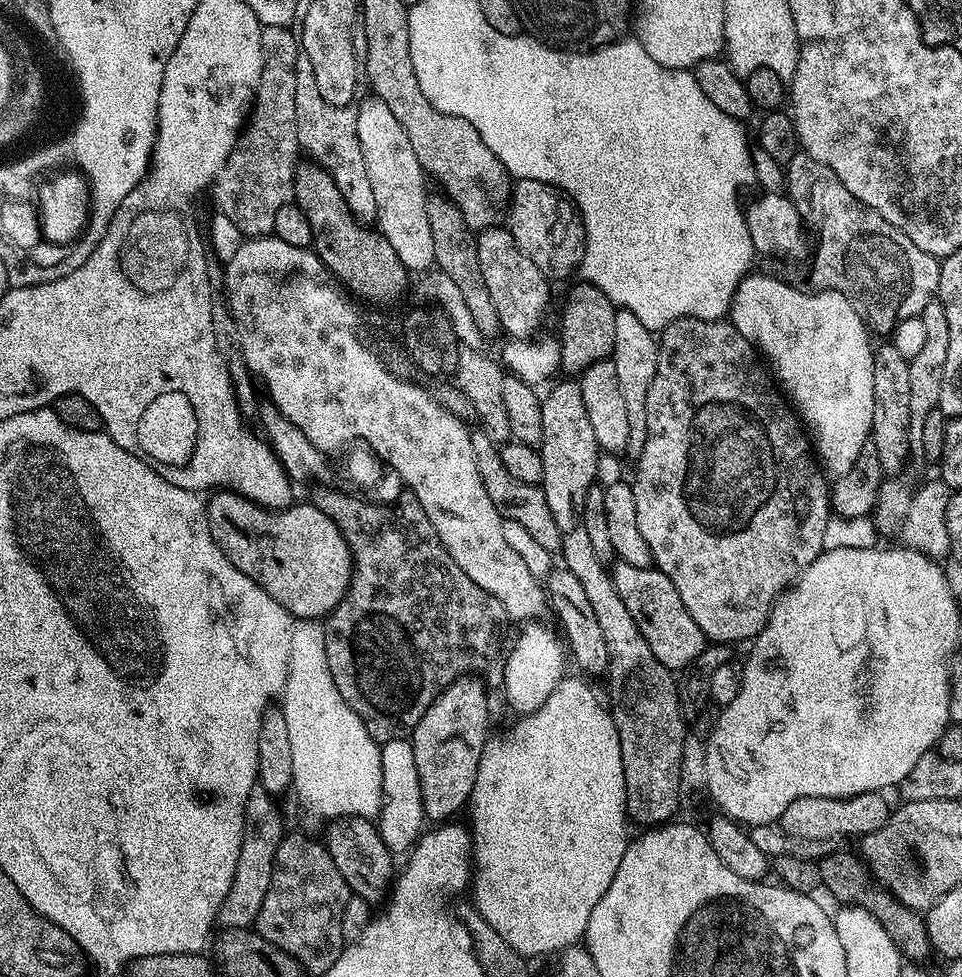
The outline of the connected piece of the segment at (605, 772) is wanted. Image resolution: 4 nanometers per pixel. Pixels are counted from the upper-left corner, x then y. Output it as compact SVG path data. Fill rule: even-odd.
M565 678L565 679L563 679L563 680L561 680L561 682L560 682L560 685L559 685L559 686L557 686L557 688L555 688L555 690L553 690L553 692L552 692L552 693L551 693L551 694L550 694L550 698L546 698L546 702L545 702L545 703L544 703L544 705L543 705L543 706L542 706L542 707L541 707L541 708L539 708L539 710L537 710L537 711L536 711L536 712L530 712L530 713L527 713L527 714L524 714L524 715L521 715L521 716L520 716L520 717L519 717L519 719L517 719L517 720L520 720L520 721L518 721L518 722L517 722L517 724L516 724L516 725L514 725L514 726L513 726L513 728L512 728L512 729L510 729L510 730L509 730L509 732L508 732L508 733L506 733L506 734L505 734L505 736L504 736L504 741L502 741L502 742L501 742L501 744L495 744L495 742L492 742L492 743L489 743L489 744L488 744L488 745L487 745L487 747L485 747L485 750L484 750L484 753L483 753L483 754L482 754L482 758L481 758L481 759L480 759L480 765L479 765L479 766L478 766L478 778L477 778L477 779L476 779L476 781L475 781L475 782L474 782L474 790L473 790L473 791L472 791L472 798L471 798L471 801L470 801L470 809L471 809L471 808L472 808L472 824L471 824L471 823L470 823L470 831L471 831L471 834L472 834L472 859L473 859L473 861L474 861L474 871L473 871L473 873L472 873L472 882L471 882L471 885L470 885L470 900L471 900L471 903L472 903L472 904L473 904L473 905L474 905L474 907L475 907L475 908L477 908L477 909L478 909L478 911L479 911L479 912L480 912L480 913L481 913L481 914L482 914L482 918L486 918L486 922L490 922L490 926L494 926L494 930L498 930L498 934L502 934L502 938L506 938L506 942L510 942L510 946L511 946L511 947L512 947L512 948L513 948L513 949L514 949L514 951L515 951L515 952L516 952L516 953L517 953L517 954L519 954L519 956L523 956L523 957L525 957L525 958L533 958L533 957L532 957L532 956L544 956L544 955L546 955L546 954L547 954L547 952L553 952L553 954L559 954L559 953L561 953L561 952L563 952L563 951L564 951L564 949L565 949L565 948L570 948L570 947L573 947L573 945L575 945L575 944L576 944L576 943L577 943L577 941L579 941L579 940L580 940L580 939L581 939L581 937L583 937L583 935L584 935L584 931L585 931L585 930L586 930L586 926L587 926L587 925L588 925L588 923L589 923L589 922L590 922L590 914L591 914L591 913L592 913L592 911L593 911L593 910L594 910L594 906L598 906L598 898L602 898L602 894L606 894L606 890L607 890L607 889L608 889L608 887L609 887L609 886L610 886L610 882L614 882L614 874L618 874L618 866L619 866L619 865L620 865L620 863L621 863L621 862L622 862L622 854L626 854L626 850L627 850L627 849L628 849L628 846L629 846L629 843L630 843L630 835L629 835L629 836L628 836L628 828L629 828L629 829L630 829L630 821L629 821L629 818L628 818L628 807L626 807L626 805L625 805L625 804L624 804L624 803L625 803L625 802L626 802L626 778L625 778L625 777L624 777L624 775L622 775L622 750L621 750L621 749L620 749L620 743L619 743L619 742L618 742L618 730L617 730L617 729L616 729L616 724L615 724L615 723L614 723L614 721L613 721L613 720L612 720L612 714L611 714L611 711L609 711L609 709L608 709L608 708L607 708L607 707L605 707L605 705L604 705L604 708L603 708L603 706L602 706L602 705L600 705L600 700L599 700L599 698L598 698L598 697L596 697L596 696L595 696L595 694L594 694L594 693L592 693L592 688L591 688L591 686L590 686L590 685L588 685L588 684L583 684L583 682L582 682L582 681L580 681L580 680L571 680L571 678Z

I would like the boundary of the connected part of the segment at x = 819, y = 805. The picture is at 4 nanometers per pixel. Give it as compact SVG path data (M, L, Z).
M867 792L851 796L849 799L818 798L807 796L791 803L778 821L779 825L792 836L808 838L814 841L830 842L832 838L850 835L859 838L866 833L873 833L887 822L890 807L883 793Z

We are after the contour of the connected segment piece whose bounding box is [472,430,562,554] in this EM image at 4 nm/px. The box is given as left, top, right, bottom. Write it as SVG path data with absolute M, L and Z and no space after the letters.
M483 430L472 432L472 445L482 486L486 486L486 494L490 494L490 502L494 502L501 517L505 520L514 519L543 549L553 554L559 553L562 540L558 538L558 526L554 523L554 516L550 514L550 506L546 506L543 488L538 484L527 484L518 482L518 478L510 478L510 474L506 474L506 466L502 466L500 461L497 441L491 440Z

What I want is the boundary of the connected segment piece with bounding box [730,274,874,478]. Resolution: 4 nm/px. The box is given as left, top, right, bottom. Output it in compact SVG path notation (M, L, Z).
M749 274L745 276L744 279L741 280L740 285L736 287L736 293L732 299L730 322L736 327L738 334L742 334L742 338L746 338L750 341L752 347L755 348L757 353L770 365L771 371L774 373L783 395L787 397L791 407L798 413L799 419L802 421L803 427L810 437L811 447L814 449L823 471L827 473L829 477L835 478L846 474L846 470L850 470L850 466L854 466L854 462L858 462L862 450L869 447L870 444L872 419L874 418L874 358L872 357L874 344L873 341L868 341L868 339L870 339L868 328L862 322L862 318L858 318L854 306L850 306L850 302L845 296L827 290L803 292L802 289L791 288L791 286L786 283L788 282L785 282L783 279L769 275Z

